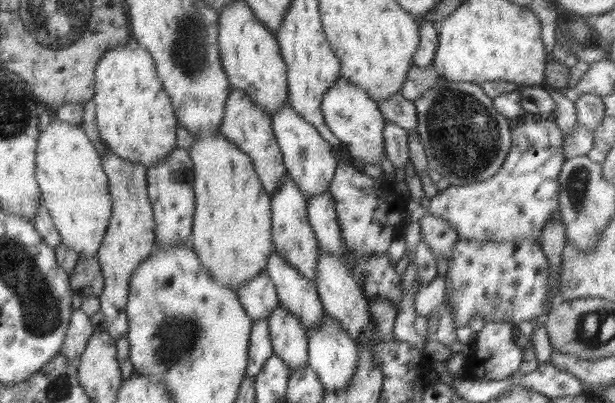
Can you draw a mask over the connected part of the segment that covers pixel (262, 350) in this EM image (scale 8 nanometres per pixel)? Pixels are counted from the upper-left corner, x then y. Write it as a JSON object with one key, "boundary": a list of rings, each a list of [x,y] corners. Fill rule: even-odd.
{"boundary":[[[256,319],[252,324],[249,337],[248,361],[245,376],[258,375],[264,362],[273,354],[271,337],[269,334],[268,319]]]}

